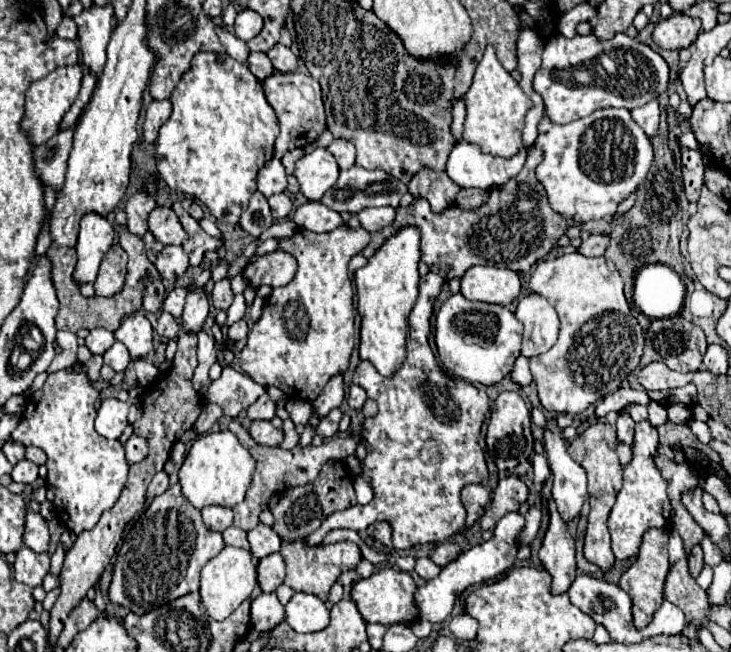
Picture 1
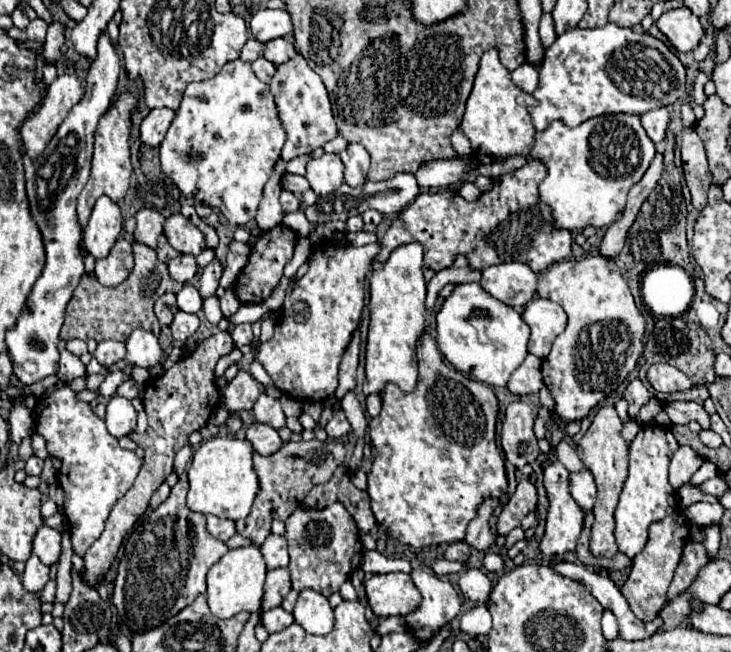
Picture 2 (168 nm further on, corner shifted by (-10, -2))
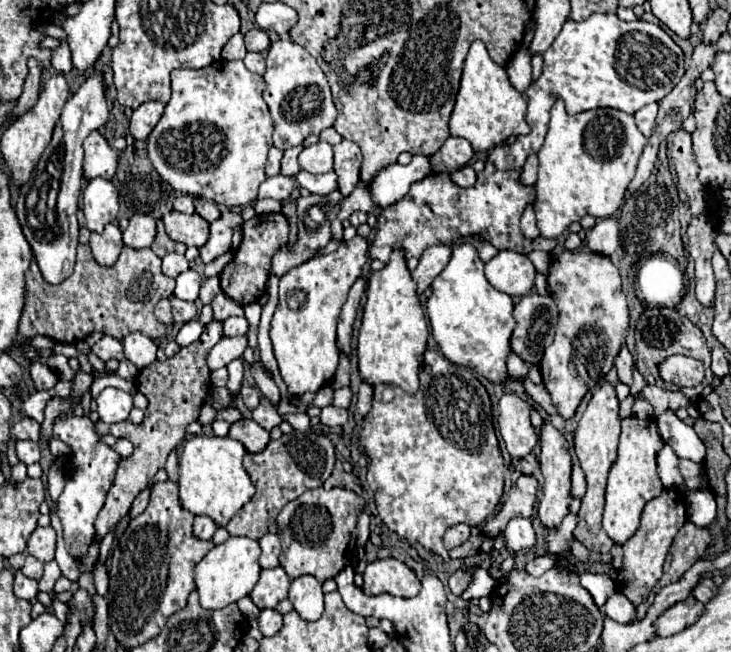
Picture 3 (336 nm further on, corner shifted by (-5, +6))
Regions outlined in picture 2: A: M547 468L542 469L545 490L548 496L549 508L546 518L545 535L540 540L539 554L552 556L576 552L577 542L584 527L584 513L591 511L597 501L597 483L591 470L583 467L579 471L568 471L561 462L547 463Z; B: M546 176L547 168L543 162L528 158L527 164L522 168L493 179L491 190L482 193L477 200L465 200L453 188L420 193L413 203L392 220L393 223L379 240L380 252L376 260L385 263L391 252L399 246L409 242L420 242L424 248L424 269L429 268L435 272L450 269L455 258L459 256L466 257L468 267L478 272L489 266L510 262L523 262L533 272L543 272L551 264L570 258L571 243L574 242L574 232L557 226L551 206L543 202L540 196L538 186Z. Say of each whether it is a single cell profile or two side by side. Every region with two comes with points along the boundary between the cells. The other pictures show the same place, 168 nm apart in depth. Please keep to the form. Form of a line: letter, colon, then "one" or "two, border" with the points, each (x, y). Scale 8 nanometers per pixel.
A: two, border (569, 471), (567, 475), (568, 492), (584, 512)
B: one

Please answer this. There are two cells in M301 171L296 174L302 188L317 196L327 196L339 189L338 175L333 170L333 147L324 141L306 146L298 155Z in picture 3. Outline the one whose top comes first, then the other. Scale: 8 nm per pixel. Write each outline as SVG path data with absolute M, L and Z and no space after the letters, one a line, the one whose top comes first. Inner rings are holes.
M324 141L306 146L298 155L301 171L322 175L333 169L333 147Z
M333 169L322 175L300 171L295 177L302 188L306 188L311 194L317 194L317 196L327 196L339 189L338 175Z

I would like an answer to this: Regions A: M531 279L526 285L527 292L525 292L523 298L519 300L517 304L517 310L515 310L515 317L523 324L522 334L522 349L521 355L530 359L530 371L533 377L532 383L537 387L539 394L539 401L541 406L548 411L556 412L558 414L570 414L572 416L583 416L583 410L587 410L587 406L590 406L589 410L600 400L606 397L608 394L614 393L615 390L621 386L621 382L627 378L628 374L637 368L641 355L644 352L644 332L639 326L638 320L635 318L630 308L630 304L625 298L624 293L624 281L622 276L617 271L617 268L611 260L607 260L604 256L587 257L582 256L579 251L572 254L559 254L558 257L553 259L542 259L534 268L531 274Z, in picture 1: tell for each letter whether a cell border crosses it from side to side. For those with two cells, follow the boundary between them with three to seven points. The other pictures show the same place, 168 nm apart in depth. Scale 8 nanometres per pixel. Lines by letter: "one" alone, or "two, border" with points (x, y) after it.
A: two, border (528, 291), (542, 295), (552, 305), (559, 321), (556, 340), (543, 353), (529, 358)

